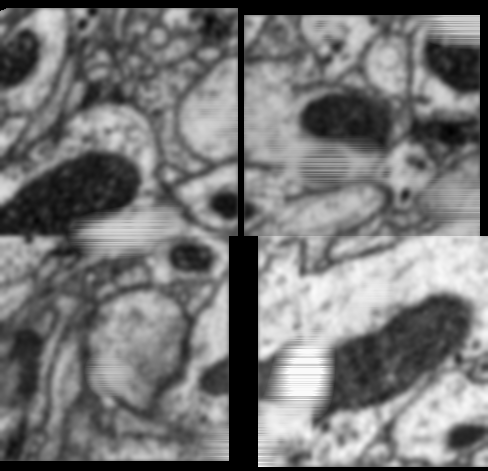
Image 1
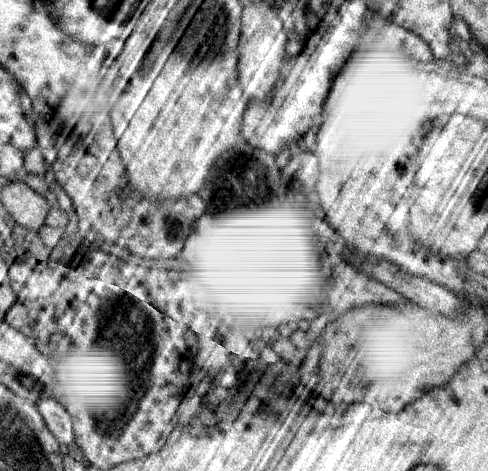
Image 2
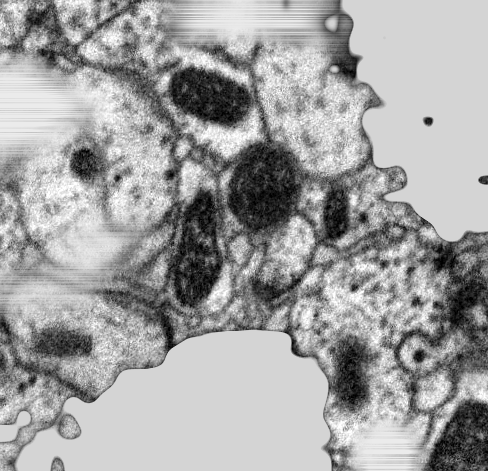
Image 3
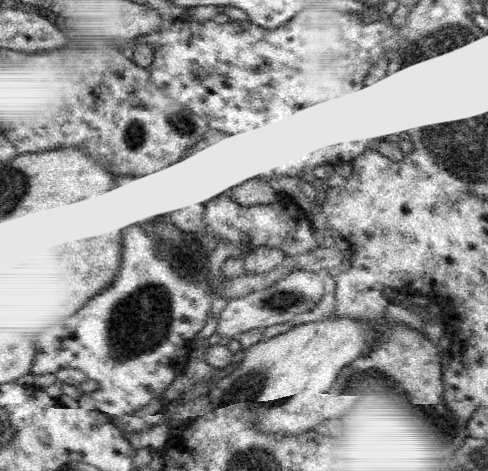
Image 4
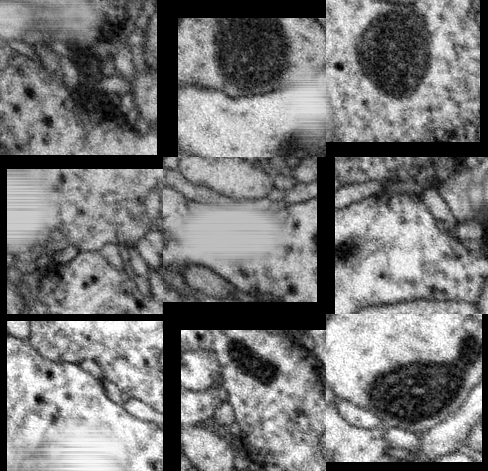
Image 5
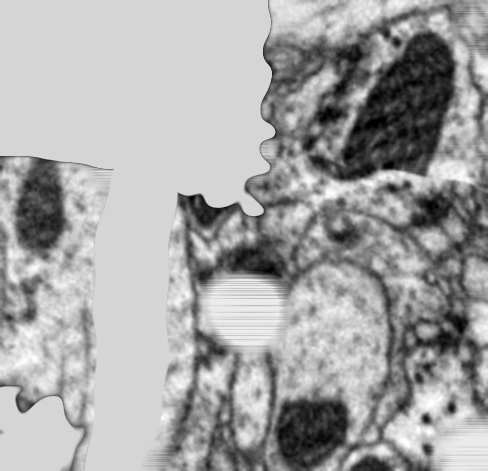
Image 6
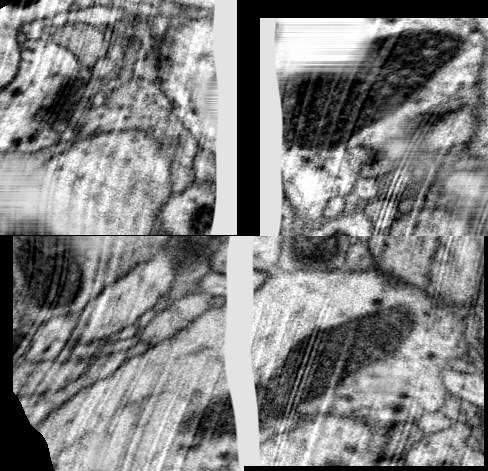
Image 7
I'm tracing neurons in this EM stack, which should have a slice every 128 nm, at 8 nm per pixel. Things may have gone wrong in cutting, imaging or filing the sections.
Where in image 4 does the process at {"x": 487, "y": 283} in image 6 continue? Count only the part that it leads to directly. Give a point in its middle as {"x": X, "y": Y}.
{"x": 121, "y": 18}

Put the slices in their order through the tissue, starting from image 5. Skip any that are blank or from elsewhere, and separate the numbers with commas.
5, 4, 3, 2, 6, 7, 1

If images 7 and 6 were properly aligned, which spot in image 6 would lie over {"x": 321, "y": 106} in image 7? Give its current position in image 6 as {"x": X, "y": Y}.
{"x": 392, "y": 143}

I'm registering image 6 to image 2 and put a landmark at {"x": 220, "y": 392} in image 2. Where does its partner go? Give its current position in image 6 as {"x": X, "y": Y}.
{"x": 307, "y": 83}

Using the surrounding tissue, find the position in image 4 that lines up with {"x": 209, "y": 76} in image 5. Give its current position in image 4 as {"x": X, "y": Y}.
{"x": 384, "y": 368}

